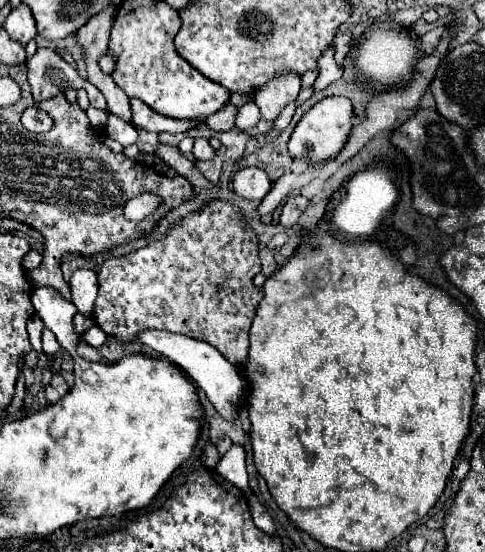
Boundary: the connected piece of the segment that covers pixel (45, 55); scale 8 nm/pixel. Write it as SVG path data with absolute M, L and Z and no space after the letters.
M39 47L33 57L27 57L27 79L33 89L35 101L45 101L55 97L59 91L69 87L73 89L84 88L87 92L91 106L106 110L107 103L103 94L89 81L81 79L79 73L61 59L53 49Z

